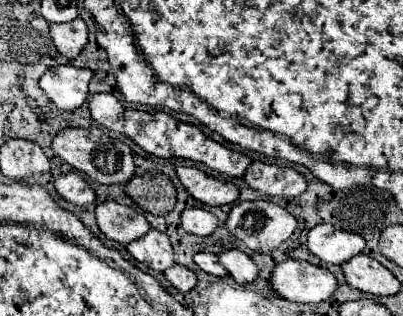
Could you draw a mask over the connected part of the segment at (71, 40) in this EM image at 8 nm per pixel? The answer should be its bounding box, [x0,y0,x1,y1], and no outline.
[50,19,88,61]

